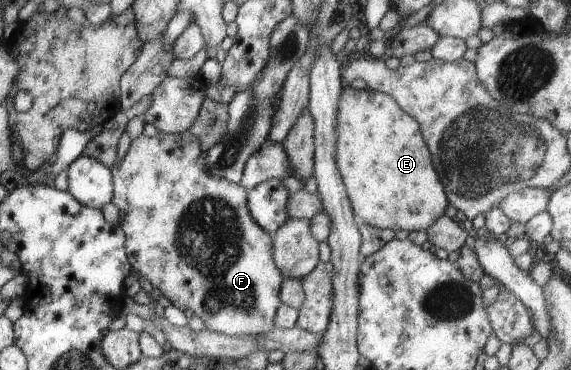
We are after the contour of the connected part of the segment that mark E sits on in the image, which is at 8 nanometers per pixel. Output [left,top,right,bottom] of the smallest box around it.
[335,85,449,230]

